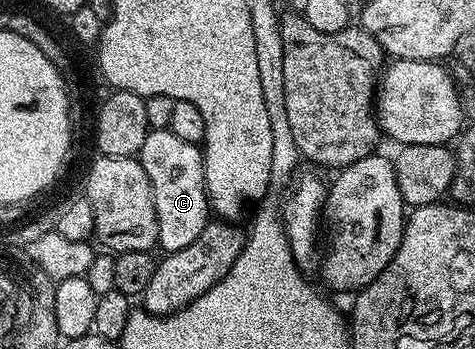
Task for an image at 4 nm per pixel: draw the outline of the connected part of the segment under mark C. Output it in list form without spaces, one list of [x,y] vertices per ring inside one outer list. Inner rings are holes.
[[[150,130],[143,140],[143,148],[139,155],[143,164],[143,172],[147,172],[147,180],[151,180],[151,196],[155,196],[155,216],[159,224],[157,246],[165,254],[179,252],[179,248],[187,248],[203,232],[203,228],[211,221],[209,209],[209,193],[205,183],[205,156],[202,147],[196,142],[179,140],[168,130]]]

